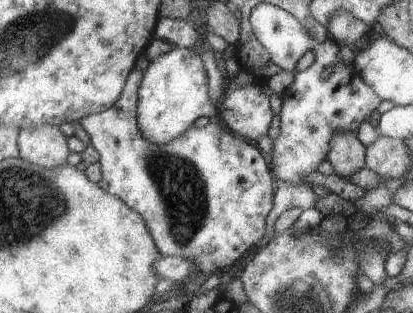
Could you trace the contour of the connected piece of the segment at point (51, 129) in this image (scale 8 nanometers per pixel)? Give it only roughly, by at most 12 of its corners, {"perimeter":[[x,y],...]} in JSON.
{"perimeter":[[57,126],[20,129],[20,157],[54,169],[67,165]]}

